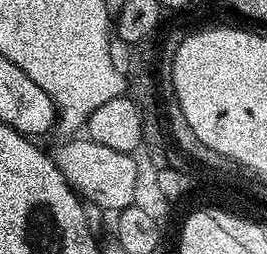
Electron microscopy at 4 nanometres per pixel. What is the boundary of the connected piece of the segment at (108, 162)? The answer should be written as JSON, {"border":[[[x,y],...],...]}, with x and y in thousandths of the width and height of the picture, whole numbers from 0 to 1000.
{"border":[[[307,539],[221,567],[213,583],[195,583],[191,606],[221,681],[236,681],[258,732],[322,803],[352,799],[419,839],[442,839],[502,803],[521,642],[498,630],[502,614],[487,598],[401,587],[401,571],[371,571],[341,543]]]}

